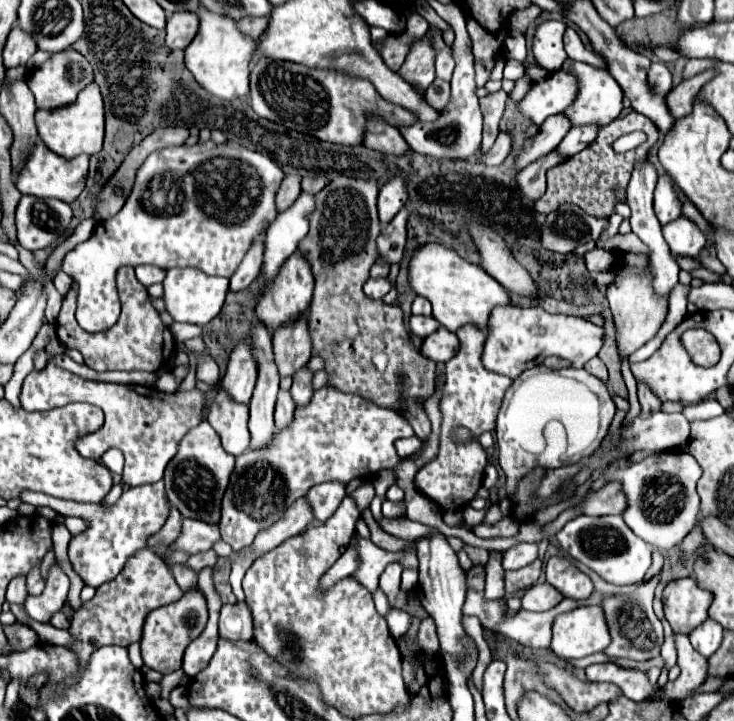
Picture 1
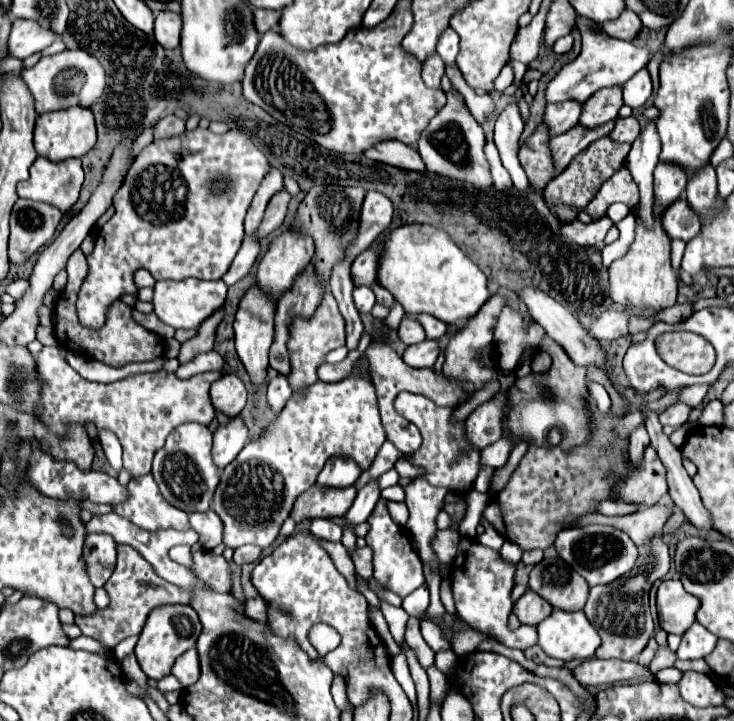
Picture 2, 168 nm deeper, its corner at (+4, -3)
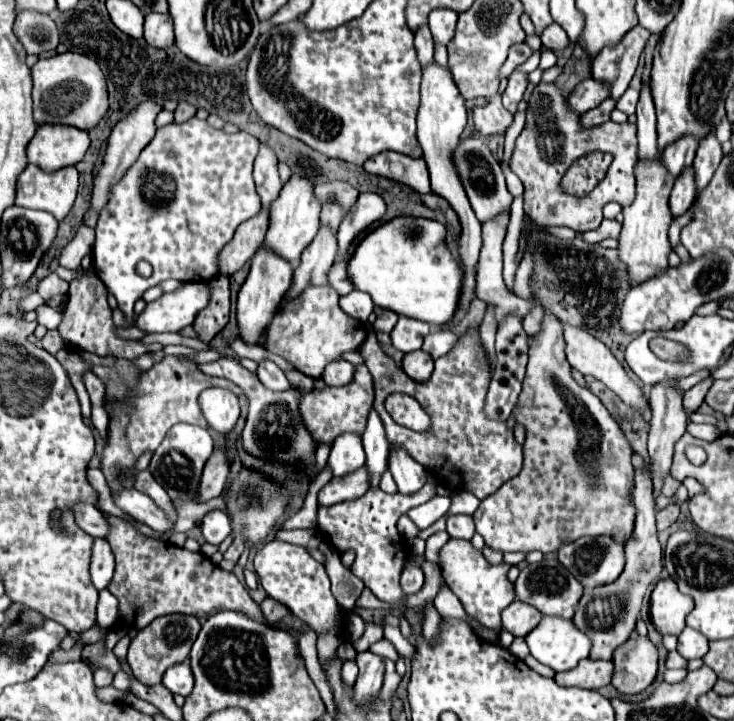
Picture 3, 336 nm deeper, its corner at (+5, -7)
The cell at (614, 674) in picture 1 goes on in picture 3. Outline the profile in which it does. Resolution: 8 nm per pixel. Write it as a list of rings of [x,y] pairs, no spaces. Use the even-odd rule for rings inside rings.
[[[581,660],[575,670],[559,672],[555,674],[555,682],[559,686],[577,686],[577,688],[587,688],[587,690],[599,690],[607,684],[611,684],[615,664],[607,660]]]

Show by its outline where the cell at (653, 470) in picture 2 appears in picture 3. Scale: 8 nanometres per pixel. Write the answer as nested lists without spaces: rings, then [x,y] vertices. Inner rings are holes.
[[[673,382],[667,384],[657,384],[651,390],[651,410],[653,410],[653,418],[651,418],[651,430],[649,430],[649,464],[651,464],[651,476],[653,476],[653,490],[655,494],[661,492],[663,488],[663,480],[669,476],[669,468],[671,468],[671,456],[673,456],[673,444],[677,440],[677,436],[685,434],[685,424],[687,424],[687,416],[683,416],[683,408],[681,408],[681,400],[683,394],[675,392]]]

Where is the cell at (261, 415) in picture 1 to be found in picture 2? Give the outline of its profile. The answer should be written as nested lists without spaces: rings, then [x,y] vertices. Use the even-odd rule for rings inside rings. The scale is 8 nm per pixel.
[[[252,286],[244,294],[244,300],[240,300],[240,304],[238,304],[238,312],[236,312],[236,320],[234,320],[236,352],[256,386],[266,382],[268,350],[274,340],[274,314],[276,314],[276,304],[272,304],[272,300],[268,300],[268,296],[260,296],[260,288],[256,288],[256,286]]]

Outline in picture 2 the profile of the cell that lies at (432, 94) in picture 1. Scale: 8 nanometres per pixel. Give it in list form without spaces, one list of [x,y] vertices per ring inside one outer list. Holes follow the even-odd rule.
[[[434,52],[432,56],[428,56],[428,60],[424,60],[422,64],[422,80],[426,86],[430,88],[440,88],[440,78],[444,74],[444,60],[440,60],[440,56]]]

